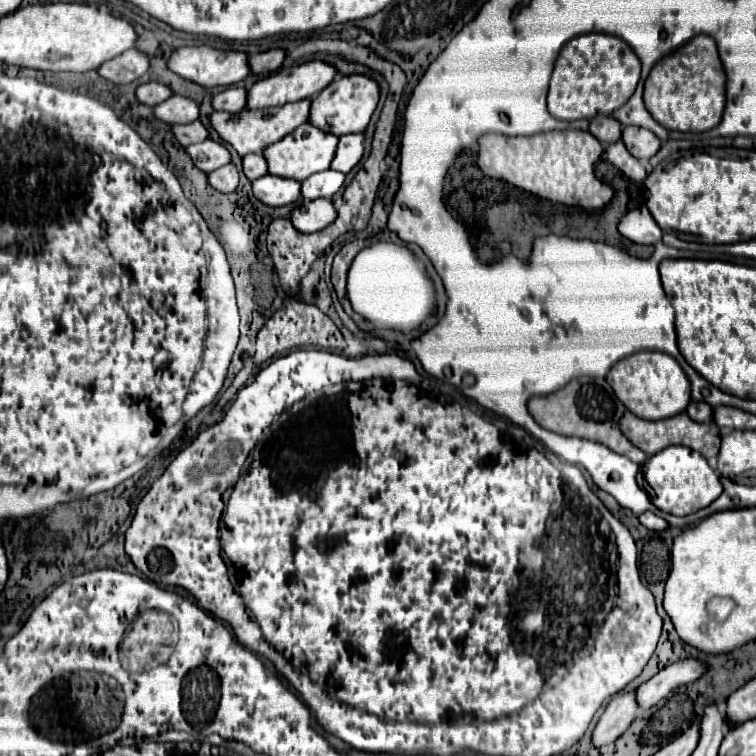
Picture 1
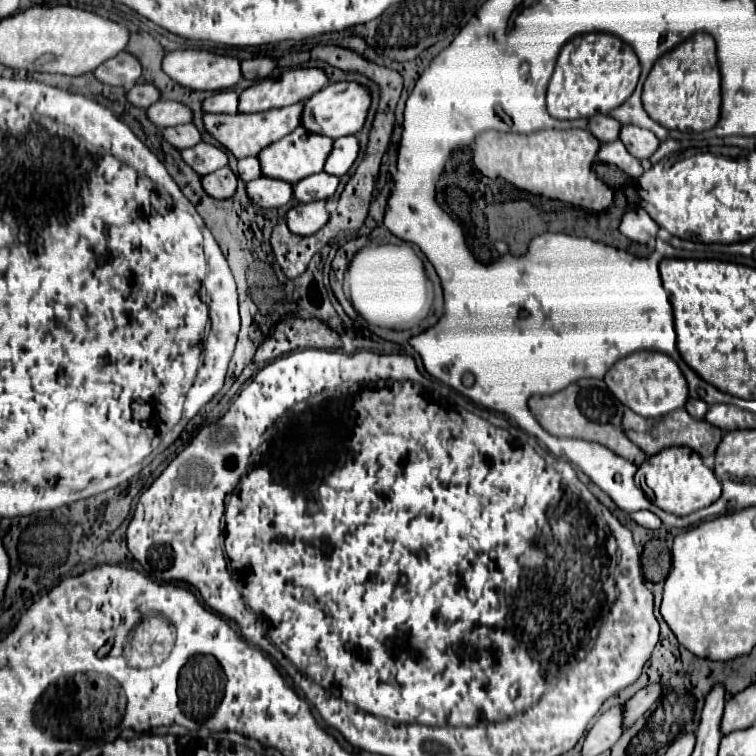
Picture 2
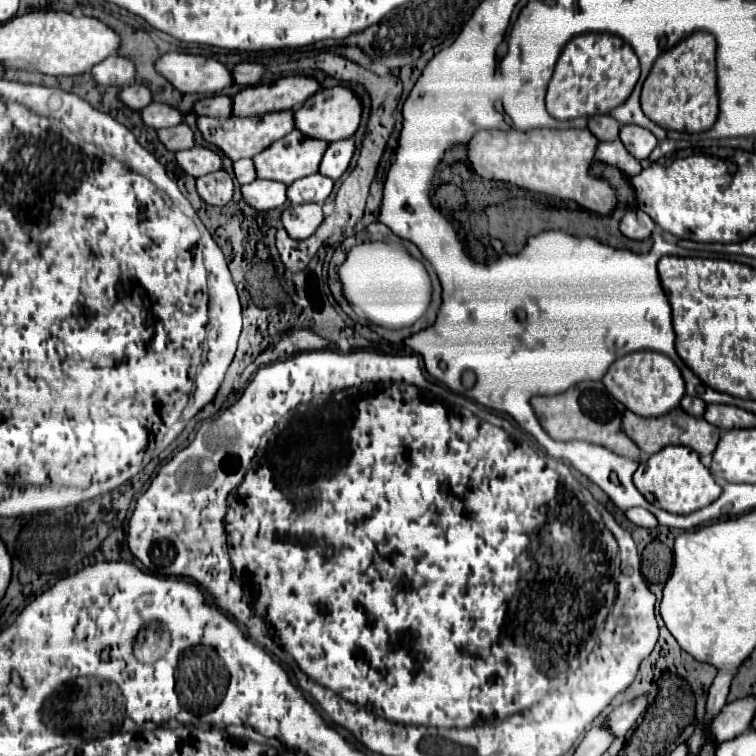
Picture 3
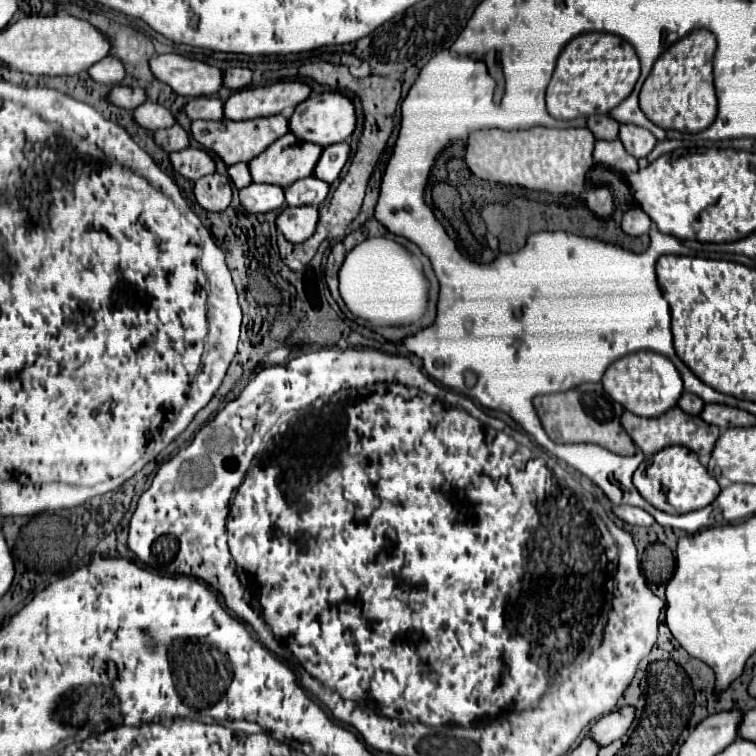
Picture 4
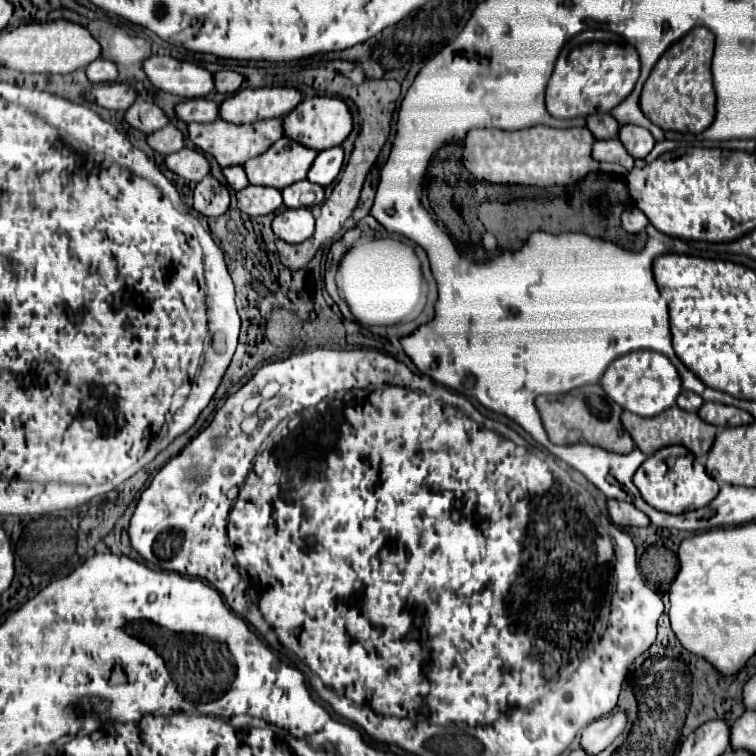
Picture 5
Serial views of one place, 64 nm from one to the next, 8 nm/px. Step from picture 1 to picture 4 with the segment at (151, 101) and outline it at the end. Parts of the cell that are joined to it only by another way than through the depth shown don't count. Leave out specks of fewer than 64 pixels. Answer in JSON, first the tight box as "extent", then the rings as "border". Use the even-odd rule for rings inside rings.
{"extent":[108,86,146,110],"border":[[[114,86],[108,94],[108,102],[118,106],[118,108],[126,108],[126,110],[134,110],[138,108],[142,102],[146,100],[144,90],[142,88],[130,88],[130,86]]]}

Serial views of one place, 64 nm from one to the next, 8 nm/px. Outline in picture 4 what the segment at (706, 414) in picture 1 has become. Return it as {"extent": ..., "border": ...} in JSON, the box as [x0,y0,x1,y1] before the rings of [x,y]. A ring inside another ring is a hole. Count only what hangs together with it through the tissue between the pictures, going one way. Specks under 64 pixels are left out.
{"extent":[678,392,704,416],"border":[[[684,392],[682,396],[680,396],[680,400],[678,400],[678,406],[682,408],[682,410],[686,410],[688,414],[694,414],[694,416],[698,416],[700,412],[702,412],[702,406],[704,406],[704,402],[696,396],[696,394],[690,394],[690,392]]]}

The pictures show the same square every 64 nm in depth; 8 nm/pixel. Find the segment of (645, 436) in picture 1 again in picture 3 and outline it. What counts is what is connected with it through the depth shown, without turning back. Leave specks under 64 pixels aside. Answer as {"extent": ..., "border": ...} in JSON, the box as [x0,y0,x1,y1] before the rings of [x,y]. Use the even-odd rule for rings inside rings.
{"extent":[622,408,720,456],"border":[[[674,408],[664,416],[658,418],[642,418],[636,416],[634,412],[626,410],[624,418],[622,418],[622,426],[626,430],[626,434],[630,436],[630,440],[636,442],[636,446],[644,452],[644,454],[656,454],[658,450],[662,450],[668,444],[680,444],[680,446],[688,446],[694,452],[698,452],[700,456],[708,456],[716,450],[716,444],[720,440],[720,430],[716,426],[710,426],[704,418],[696,418],[686,414],[682,408]]]}

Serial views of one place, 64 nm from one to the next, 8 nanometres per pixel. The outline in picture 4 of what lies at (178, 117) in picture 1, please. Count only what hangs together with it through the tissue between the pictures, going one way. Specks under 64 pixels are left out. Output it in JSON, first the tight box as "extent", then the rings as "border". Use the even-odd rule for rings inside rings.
{"extent":[132,100,176,130],"border":[[[150,100],[142,102],[134,112],[132,112],[132,118],[138,126],[146,128],[146,130],[160,130],[160,128],[170,128],[176,124],[174,116],[170,110],[166,110],[164,106],[160,104],[154,104]]]}

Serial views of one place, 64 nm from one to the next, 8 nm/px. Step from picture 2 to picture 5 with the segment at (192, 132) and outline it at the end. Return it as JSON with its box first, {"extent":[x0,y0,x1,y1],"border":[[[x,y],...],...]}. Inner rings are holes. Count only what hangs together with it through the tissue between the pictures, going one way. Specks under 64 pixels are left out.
{"extent":[146,124,184,154],"border":[[[168,124],[168,126],[164,126],[162,130],[156,130],[156,132],[148,134],[146,142],[148,142],[148,146],[152,146],[152,150],[156,150],[158,154],[172,154],[172,152],[178,152],[178,150],[184,148],[182,132],[180,132],[174,124]]]}

